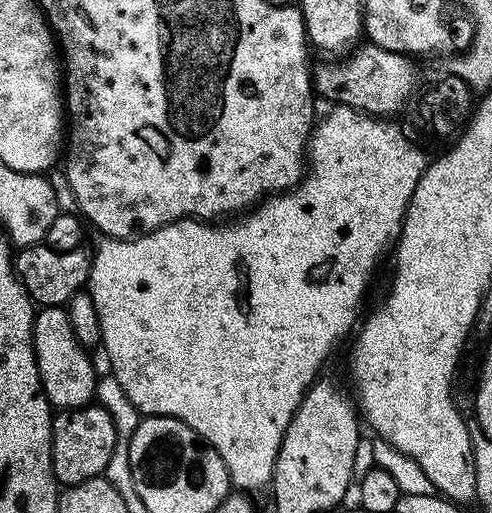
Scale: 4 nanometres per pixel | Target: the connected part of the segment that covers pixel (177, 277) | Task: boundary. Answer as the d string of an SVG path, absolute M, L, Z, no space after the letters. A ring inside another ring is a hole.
M335 105L334 111L326 119L319 121L312 131L308 143L308 182L306 198L314 205L316 213L322 217L322 226L298 202L298 190L287 189L279 198L267 197L259 201L249 211L243 222L235 226L210 226L209 221L196 218L180 218L177 222L168 222L164 226L155 226L149 232L139 233L128 238L106 238L98 246L98 252L92 256L88 293L95 302L99 314L101 349L106 349L106 358L110 361L109 373L123 388L123 395L143 415L163 414L169 418L179 418L185 426L191 426L198 437L208 446L212 446L224 460L230 473L230 481L239 491L258 490L274 477L274 465L280 444L286 435L292 416L298 411L302 397L314 385L319 377L318 369L322 361L330 354L334 346L334 310L332 306L358 306L366 294L366 285L370 282L370 273L374 265L382 258L386 249L395 245L402 233L402 224L410 198L418 187L422 173L428 165L428 155L419 153L418 147L406 138L401 125L393 126L390 120L383 120L373 114L365 114L350 106ZM328 278L328 294L322 295Z

